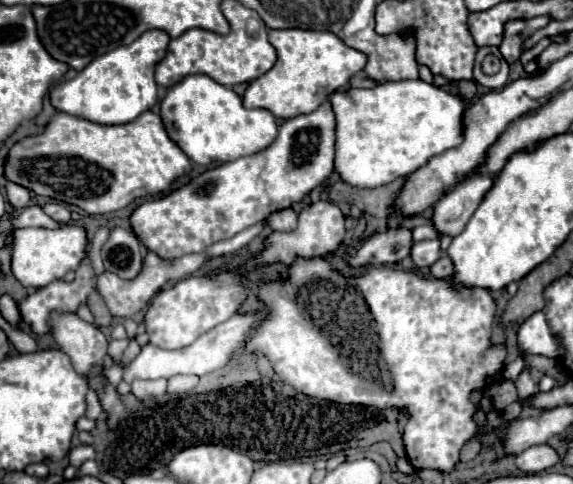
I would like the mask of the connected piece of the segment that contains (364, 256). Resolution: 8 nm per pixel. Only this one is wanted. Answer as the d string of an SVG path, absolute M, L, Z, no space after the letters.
M390 228L370 236L356 256L350 258L352 268L364 268L368 264L396 264L408 258L412 246L412 232L406 228Z

